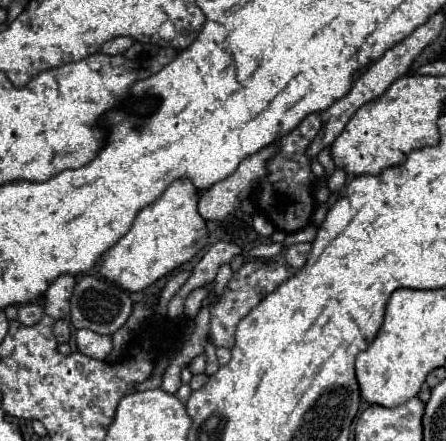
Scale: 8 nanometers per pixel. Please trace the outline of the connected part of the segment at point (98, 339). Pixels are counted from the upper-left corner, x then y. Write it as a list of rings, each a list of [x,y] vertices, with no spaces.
[[[79,329],[75,335],[75,343],[83,355],[89,355],[93,359],[107,359],[113,349],[111,337],[91,333],[89,329]]]

